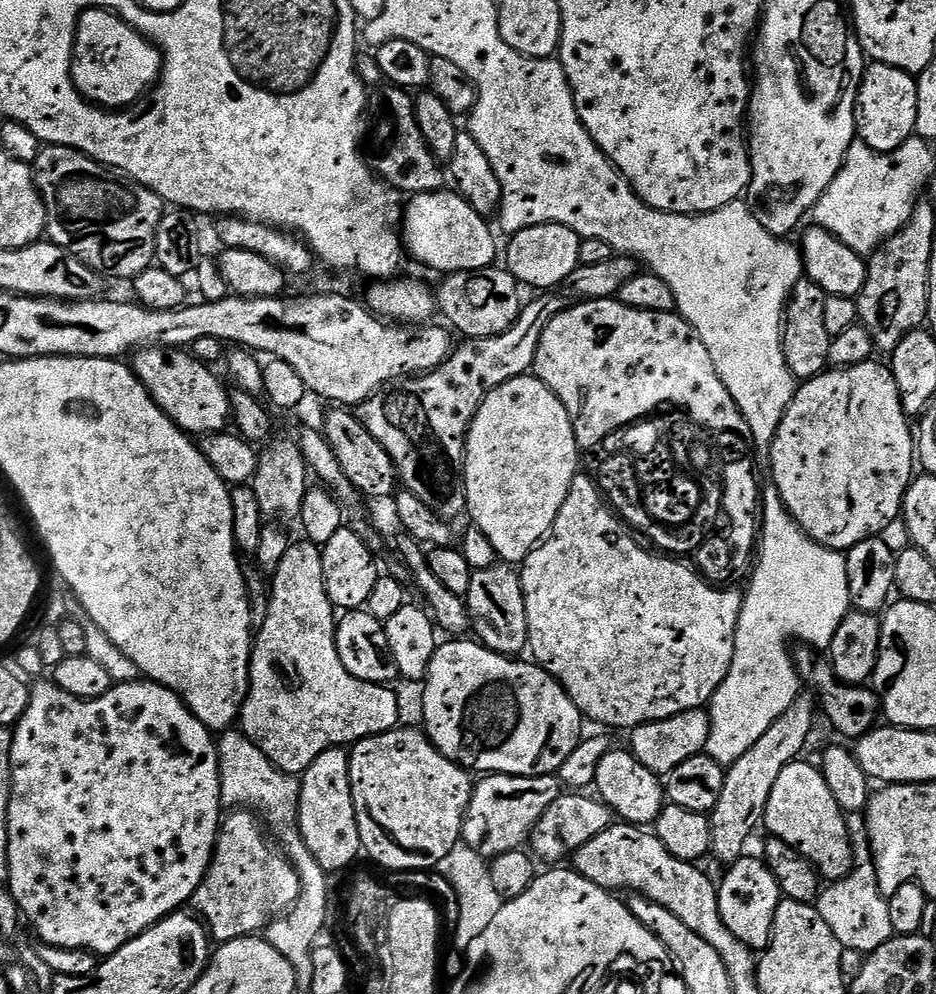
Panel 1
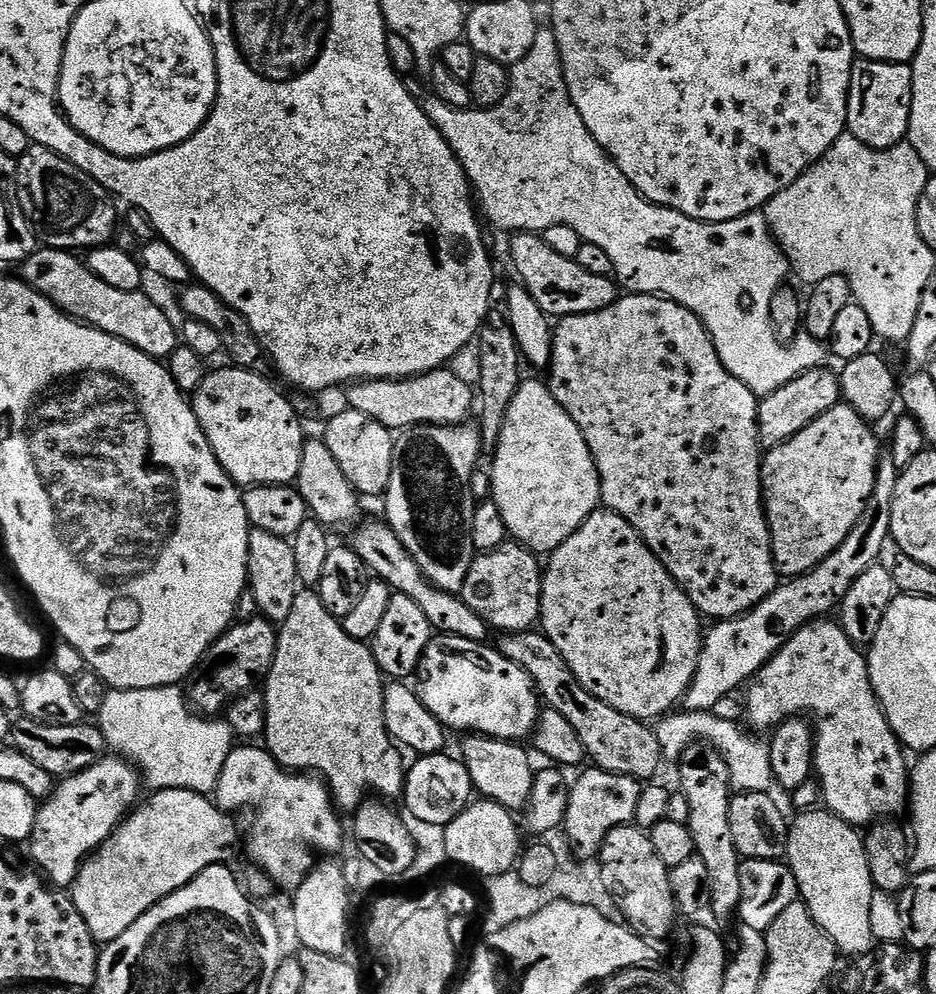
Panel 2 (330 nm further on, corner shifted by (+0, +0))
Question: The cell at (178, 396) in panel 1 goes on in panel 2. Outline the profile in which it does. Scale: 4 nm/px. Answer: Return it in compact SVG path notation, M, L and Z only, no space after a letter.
M227 366L209 371L202 386L191 397L190 403L218 462L237 486L257 484L295 485L298 470L302 466L302 450L306 443L304 428L300 425L301 413L297 412L293 401L287 400L268 380L263 380L256 370L239 366Z

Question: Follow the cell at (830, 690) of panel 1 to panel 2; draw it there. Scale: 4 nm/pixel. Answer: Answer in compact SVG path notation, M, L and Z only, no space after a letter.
M624 294L619 300L606 306L606 310L563 317L554 328L552 362L546 372L546 383L562 410L566 410L566 414L574 418L578 430L582 430L586 446L590 446L590 454L594 458L600 479L603 507L607 511L617 512L626 522L630 522L644 545L660 559L662 566L676 579L676 583L683 587L701 617L713 616L711 619L719 622L743 616L777 588L778 573L772 553L772 535L768 529L768 518L764 515L764 489L760 487L762 445L758 397L738 378L734 378L734 374L730 374L726 366L722 366L722 358L718 358L712 336L693 312L665 296Z

